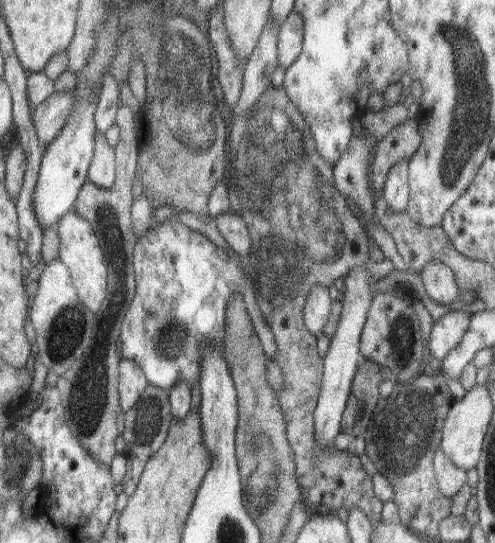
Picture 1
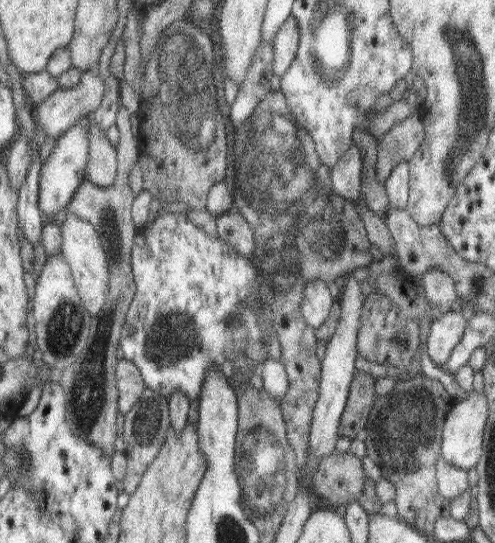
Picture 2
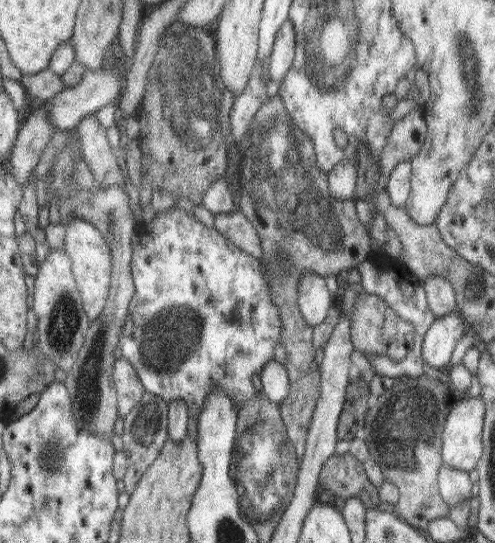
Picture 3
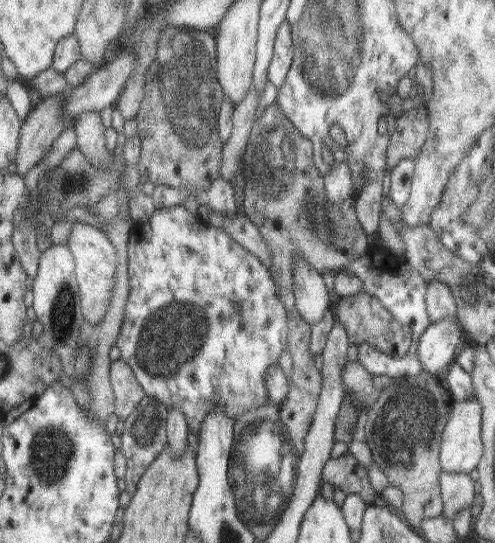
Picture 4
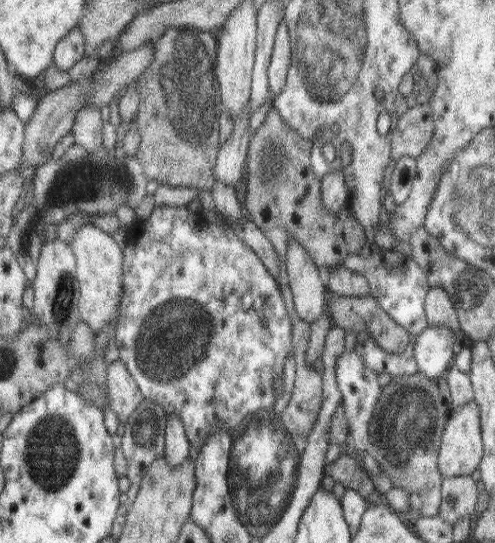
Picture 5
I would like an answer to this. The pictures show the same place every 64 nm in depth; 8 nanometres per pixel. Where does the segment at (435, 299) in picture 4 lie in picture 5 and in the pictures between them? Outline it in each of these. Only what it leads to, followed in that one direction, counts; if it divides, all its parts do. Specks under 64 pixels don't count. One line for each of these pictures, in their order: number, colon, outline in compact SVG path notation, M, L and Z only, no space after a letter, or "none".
5: M431 288L427 292L427 300L425 300L425 318L431 326L447 326L449 330L453 330L453 334L461 340L463 332L459 330L459 314L455 310L455 304L451 304L451 298L447 296L447 292L443 288Z

